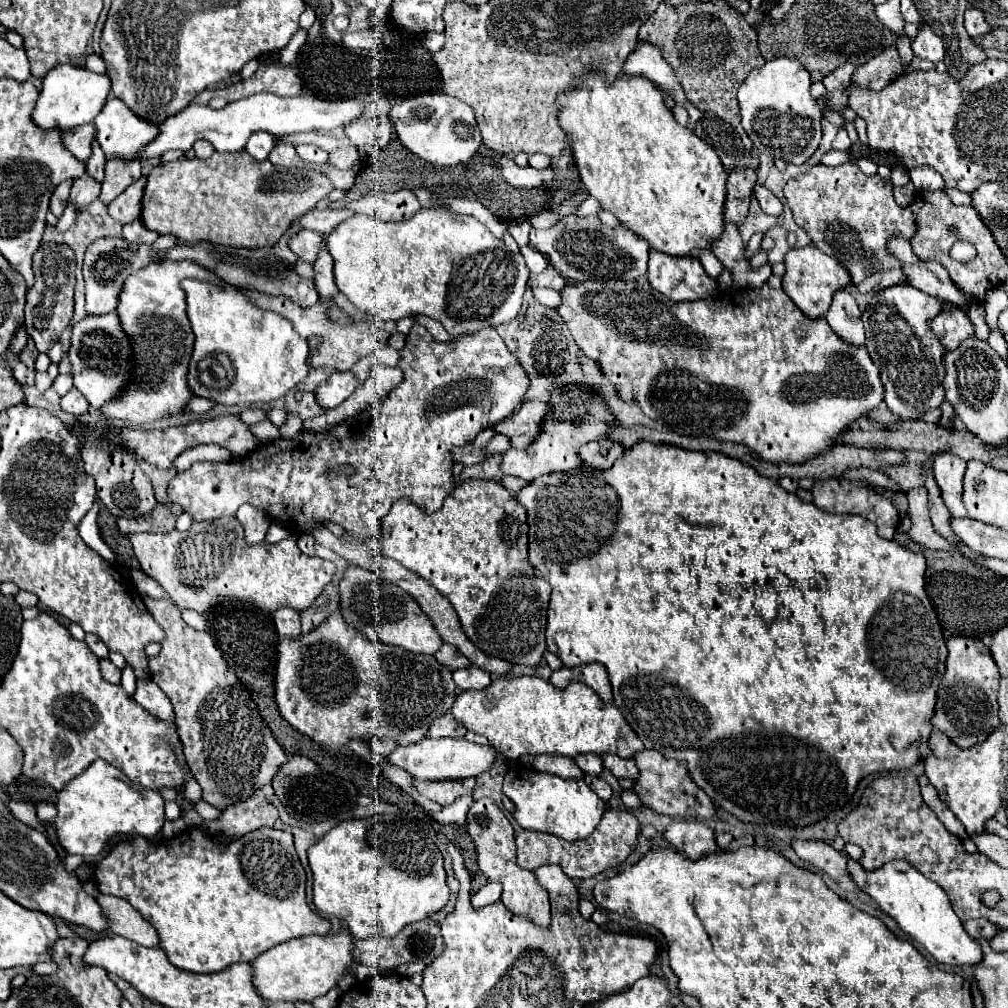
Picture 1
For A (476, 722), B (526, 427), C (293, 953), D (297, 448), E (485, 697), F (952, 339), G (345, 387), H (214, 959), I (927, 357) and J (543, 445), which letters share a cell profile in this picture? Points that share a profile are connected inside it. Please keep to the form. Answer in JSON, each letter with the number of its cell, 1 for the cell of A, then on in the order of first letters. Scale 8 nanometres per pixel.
{"A":1,"B":2,"C":3,"D":4,"E":1,"F":5,"G":6,"H":7,"I":8,"J":9}

